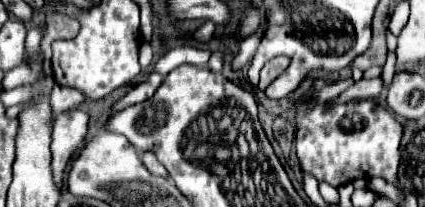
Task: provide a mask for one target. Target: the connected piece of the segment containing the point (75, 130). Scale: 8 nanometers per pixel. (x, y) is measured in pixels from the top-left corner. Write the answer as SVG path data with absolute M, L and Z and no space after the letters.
M79 109L59 113L53 121L51 151L53 151L53 175L55 175L57 187L61 187L63 183L63 175L71 155L85 145L87 121L89 121L89 115Z

